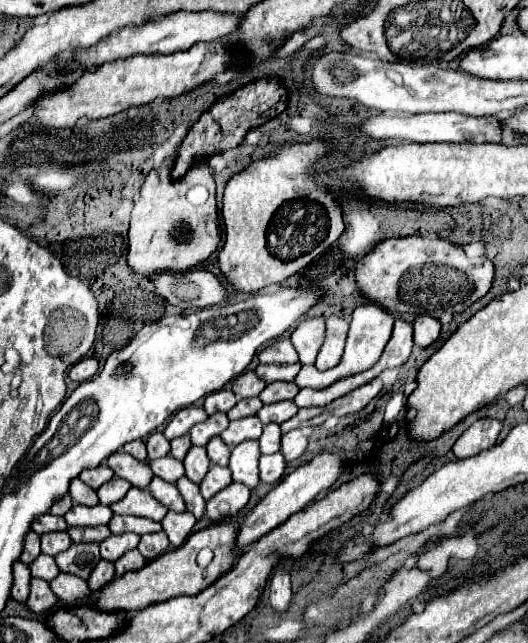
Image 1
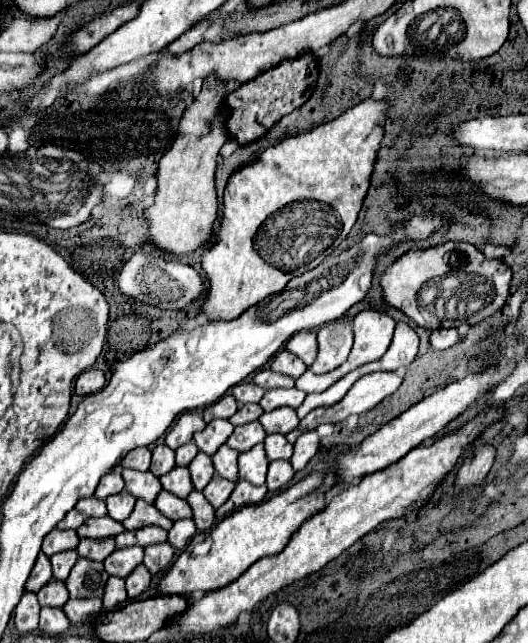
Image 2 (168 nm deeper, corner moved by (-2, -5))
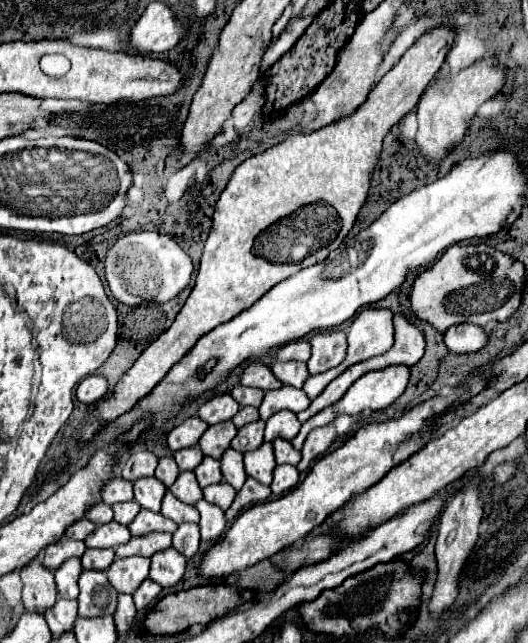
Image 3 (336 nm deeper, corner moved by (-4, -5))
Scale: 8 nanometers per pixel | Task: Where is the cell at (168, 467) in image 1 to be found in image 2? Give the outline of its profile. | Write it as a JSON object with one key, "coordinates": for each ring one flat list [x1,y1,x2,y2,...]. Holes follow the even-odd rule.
{"coordinates":[[173,467,165,477,161,477,161,485,165,491,175,493,177,497,187,497,193,491,193,483,187,467]]}

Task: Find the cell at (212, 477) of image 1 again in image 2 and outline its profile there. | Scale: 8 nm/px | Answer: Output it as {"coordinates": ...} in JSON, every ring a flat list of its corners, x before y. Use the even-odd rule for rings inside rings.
{"coordinates":[[215,475,209,485,203,489,203,495,207,497,207,501,217,509,221,503,225,503,231,495,231,491,235,489,235,481,229,481,229,479,223,479,219,475]]}

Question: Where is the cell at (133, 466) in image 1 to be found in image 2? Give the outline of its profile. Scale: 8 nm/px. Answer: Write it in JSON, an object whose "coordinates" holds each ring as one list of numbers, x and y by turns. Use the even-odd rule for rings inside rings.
{"coordinates":[[121,469,121,477,125,481,125,489,139,499,145,499,147,503,153,503,157,493,161,491,161,483,157,477,153,477,151,471,135,471,135,469]]}

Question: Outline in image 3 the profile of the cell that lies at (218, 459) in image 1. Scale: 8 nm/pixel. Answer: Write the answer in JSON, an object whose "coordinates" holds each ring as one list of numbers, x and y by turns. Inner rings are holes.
{"coordinates":[[227,449,221,459,221,471,223,471,225,481,233,485,235,491,239,491,247,479,245,467,243,467,243,453,235,449]]}

